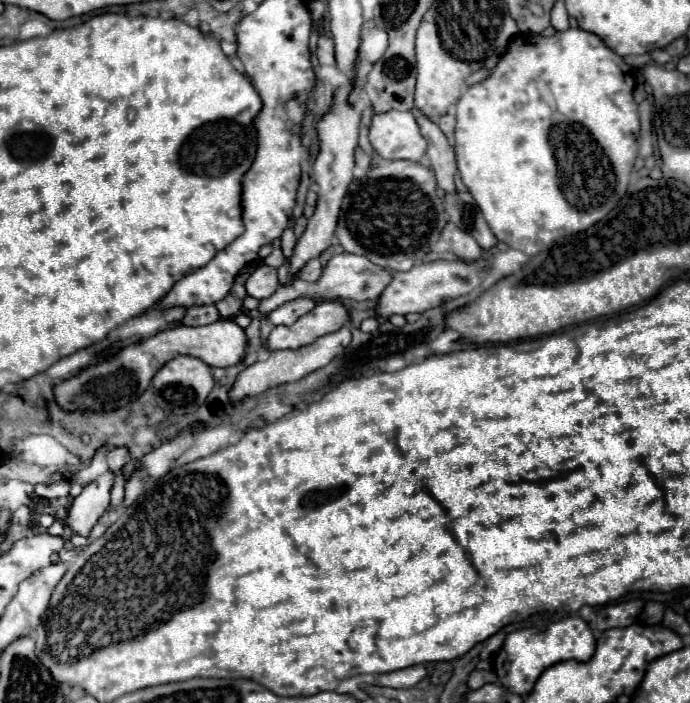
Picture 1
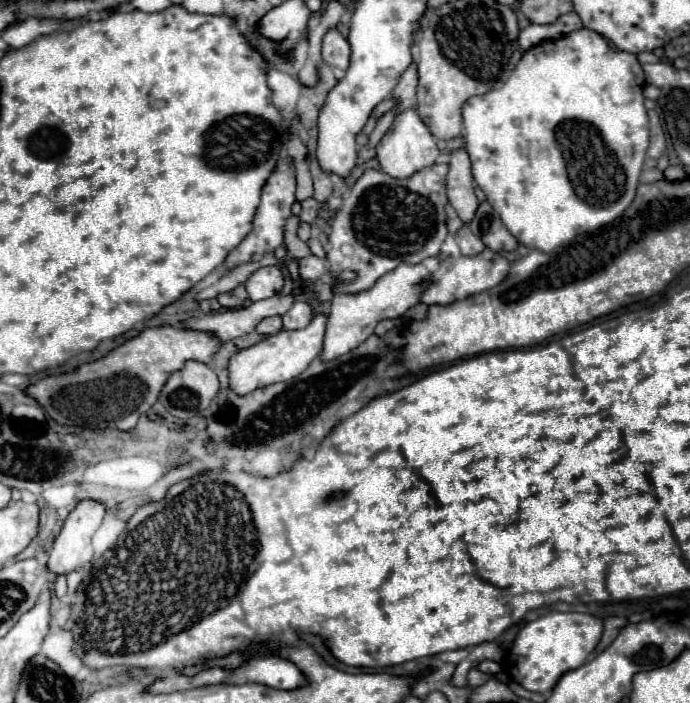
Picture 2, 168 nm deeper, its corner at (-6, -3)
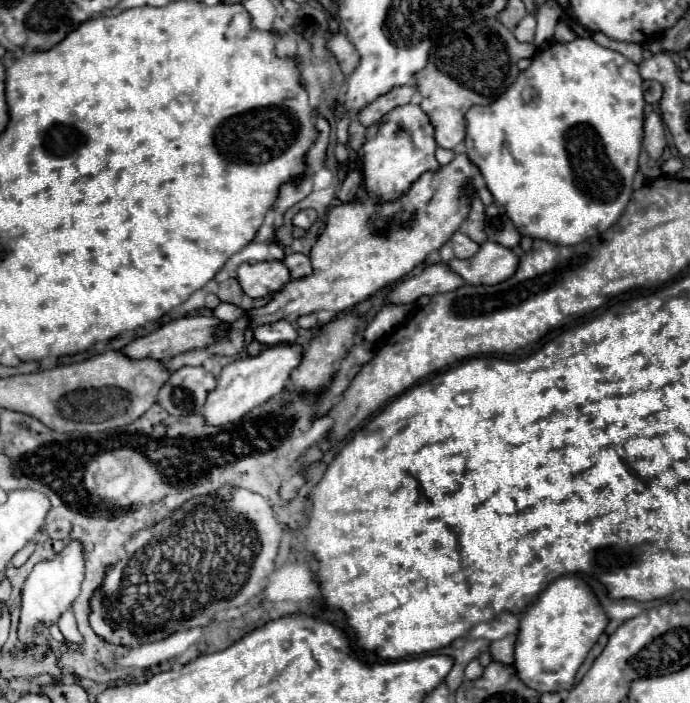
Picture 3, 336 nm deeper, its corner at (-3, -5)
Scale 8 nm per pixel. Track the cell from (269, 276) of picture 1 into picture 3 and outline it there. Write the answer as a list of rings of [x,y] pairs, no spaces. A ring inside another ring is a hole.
[[[277,260],[275,262],[241,264],[237,268],[237,274],[239,274],[237,280],[249,298],[267,296],[291,280],[287,266]]]

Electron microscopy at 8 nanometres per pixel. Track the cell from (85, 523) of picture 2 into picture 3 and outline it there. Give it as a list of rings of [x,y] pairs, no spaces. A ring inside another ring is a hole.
[[[71,540],[65,548],[51,560],[43,560],[35,564],[31,574],[23,586],[23,604],[21,604],[21,622],[19,622],[19,640],[25,644],[33,644],[37,630],[51,626],[59,620],[61,612],[67,610],[81,590],[81,582],[85,578],[85,558],[83,558],[83,542]]]

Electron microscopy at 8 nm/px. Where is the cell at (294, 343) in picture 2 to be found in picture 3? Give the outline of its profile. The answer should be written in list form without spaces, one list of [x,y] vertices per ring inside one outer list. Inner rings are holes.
[[[275,344],[275,346],[261,346],[257,356],[245,356],[227,364],[217,380],[217,388],[207,396],[203,416],[213,426],[221,426],[223,422],[233,422],[235,418],[241,418],[251,408],[261,406],[287,386],[291,372],[301,364],[303,354],[305,346],[301,344]]]

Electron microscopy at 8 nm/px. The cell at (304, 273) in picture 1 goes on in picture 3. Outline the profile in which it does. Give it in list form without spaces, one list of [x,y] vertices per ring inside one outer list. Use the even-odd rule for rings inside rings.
[[[291,252],[285,256],[285,266],[289,268],[291,278],[303,278],[313,272],[309,258],[305,254],[297,254],[297,252]]]

